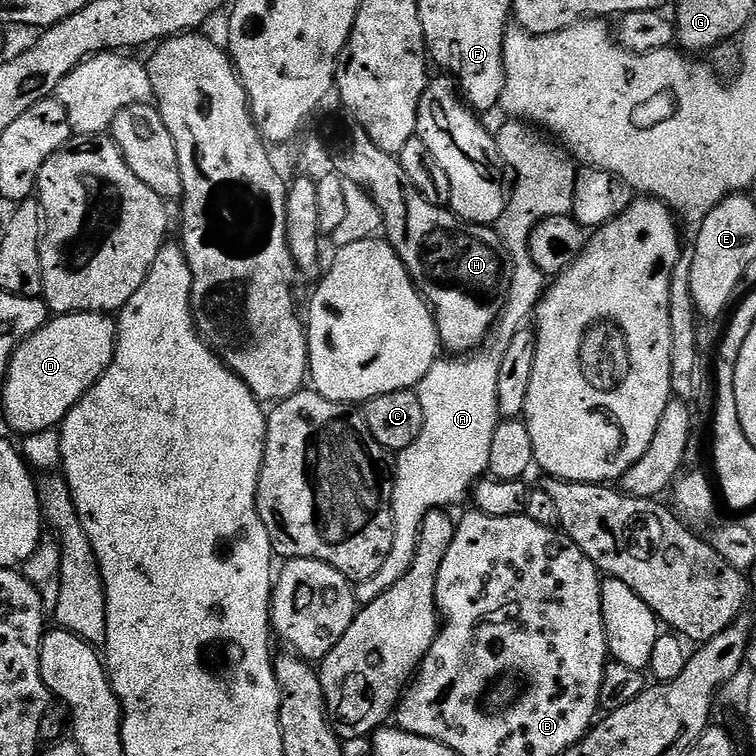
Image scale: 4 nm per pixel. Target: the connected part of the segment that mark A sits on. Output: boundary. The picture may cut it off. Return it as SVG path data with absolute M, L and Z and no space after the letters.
M508 122L512 124L504 124L500 128L500 132L495 133L495 140L501 150L501 156L505 163L510 166L511 171L514 173L514 187L511 191L511 200L505 208L505 212L502 214L499 221L494 225L496 232L500 236L500 243L504 245L507 255L511 257L510 264L510 279L508 282L508 290L506 293L506 299L504 307L500 313L500 319L497 320L495 329L490 339L479 350L471 354L460 354L455 358L448 358L452 360L444 360L445 358L437 358L430 366L430 370L425 376L423 376L419 384L415 387L415 392L418 394L418 398L422 402L422 434L418 434L418 438L413 442L405 452L399 453L394 460L394 479L392 481L392 513L394 514L394 542L390 546L390 554L386 554L386 562L382 562L382 570L378 570L378 574L374 574L374 578L366 578L359 581L355 585L354 591L356 593L357 605L363 606L374 602L374 598L379 598L381 594L386 594L386 590L390 590L390 586L394 586L394 582L398 582L398 578L402 578L402 574L406 574L406 570L410 570L410 566L414 562L414 554L416 553L416 543L418 542L418 534L420 533L420 527L422 526L422 518L426 518L426 514L430 514L436 508L442 508L445 510L451 509L451 504L460 504L463 500L469 499L470 493L476 486L476 481L481 479L488 472L488 463L490 462L490 441L494 438L494 430L497 424L500 423L501 417L498 408L498 395L497 395L497 383L498 383L498 370L499 363L502 362L506 348L510 344L510 338L514 338L514 334L520 329L521 326L527 325L529 321L533 319L534 313L540 303L540 297L544 295L546 291L546 277L544 273L538 270L538 266L534 266L534 262L530 258L528 253L528 243L532 237L532 232L538 227L541 222L547 216L566 216L572 211L572 203L574 202L574 194L576 193L576 173L578 171L578 164L575 159L570 155L567 148L561 146L559 143L553 142L551 144L549 137L545 135L543 131L537 130L531 123L528 122Z

